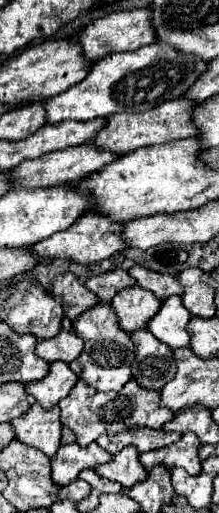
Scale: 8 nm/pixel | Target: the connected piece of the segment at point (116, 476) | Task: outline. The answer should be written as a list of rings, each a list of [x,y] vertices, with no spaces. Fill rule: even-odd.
[[[135,446],[123,448],[117,456],[113,456],[111,462],[95,468],[95,472],[103,478],[119,482],[123,488],[131,488],[137,482],[143,482],[147,478],[147,470],[139,462],[139,452]]]

